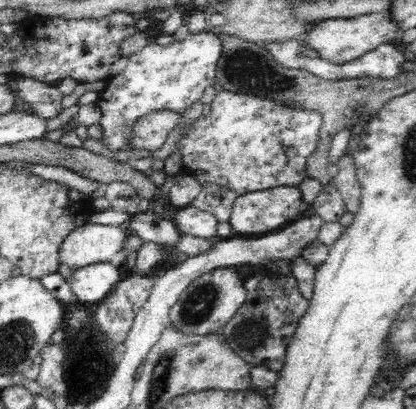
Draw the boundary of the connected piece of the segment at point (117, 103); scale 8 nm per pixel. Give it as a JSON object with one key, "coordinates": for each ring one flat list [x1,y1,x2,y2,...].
{"coordinates":[[203,31,196,34,188,34,184,40,177,42,173,41,165,46,159,45,156,42,156,38,154,38,152,34,152,39,150,42,148,42,148,45,145,45,139,52,129,55,128,62,124,70,121,73,116,74,115,76,110,76,107,79,104,89,98,93,96,104,98,104,98,107,100,107,100,127,102,128,102,130,104,130,101,142,105,144,105,147,107,147,110,150,120,150,120,149,132,150,138,148,133,147,133,145,129,143,129,135,132,133,132,129,134,129,134,123,138,121,137,119,139,117,142,117,143,115,146,115,147,113,160,110,176,111,182,114,183,110,190,107,192,103,196,103,196,101,201,99,202,94,204,93,206,87,208,87,209,85,214,85,216,83,217,81,217,78,215,77,216,65,218,65,218,62,221,59,221,55,222,55,222,38,220,38,218,34,212,32]]}

